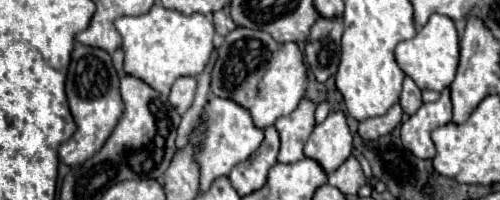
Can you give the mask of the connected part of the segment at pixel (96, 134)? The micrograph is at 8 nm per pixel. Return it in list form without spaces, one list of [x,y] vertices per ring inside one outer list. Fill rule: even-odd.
[[[76,42],[74,50],[72,50],[68,78],[66,78],[66,96],[68,96],[70,112],[76,120],[78,130],[74,132],[74,136],[68,142],[64,142],[58,148],[58,156],[64,164],[78,166],[78,164],[86,162],[90,156],[94,156],[94,152],[98,152],[98,148],[102,148],[102,144],[106,142],[106,138],[118,124],[122,110],[124,110],[118,88],[120,88],[118,74],[112,66],[110,54],[100,48],[90,48],[90,46]]]

